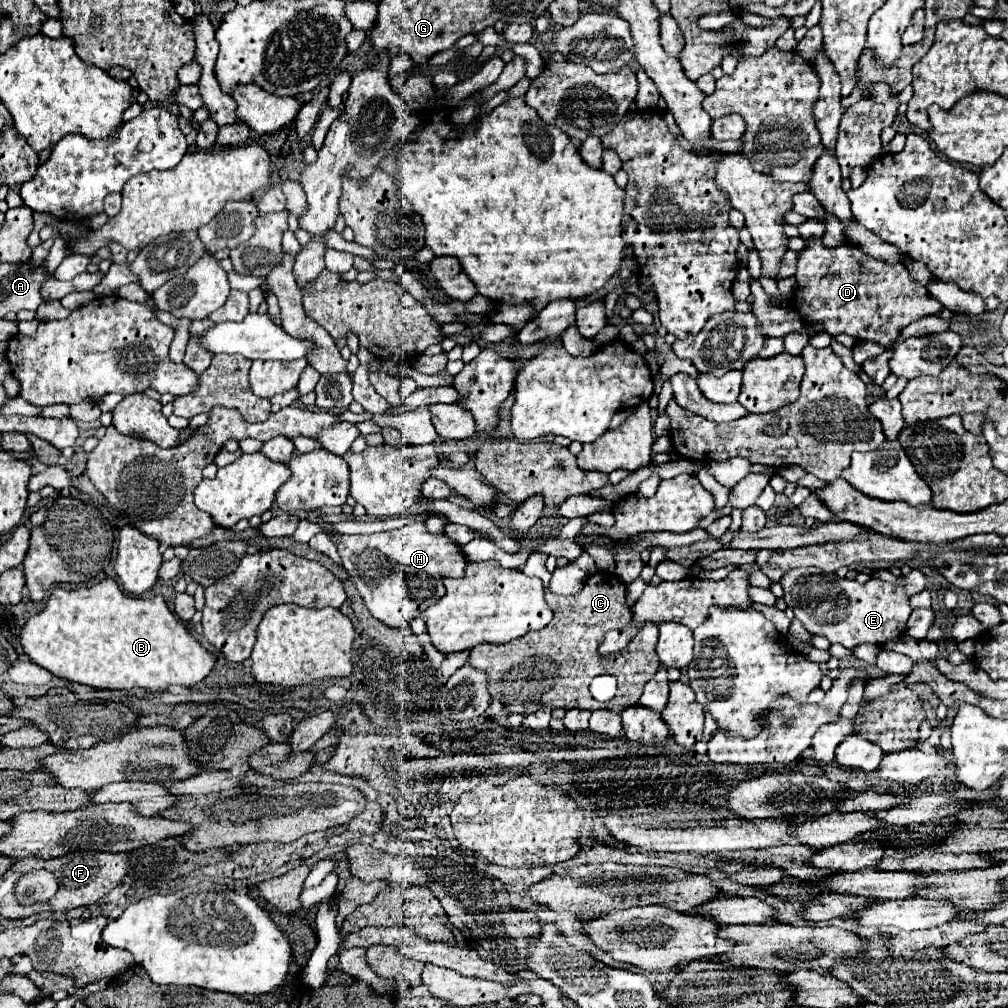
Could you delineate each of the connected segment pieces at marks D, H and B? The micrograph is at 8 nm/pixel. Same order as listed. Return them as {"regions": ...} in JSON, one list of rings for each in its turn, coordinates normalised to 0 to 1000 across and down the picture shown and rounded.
{"regions":[[[[801,237],[801,243],[797,249],[793,249],[793,259],[791,259],[791,271],[789,271],[791,285],[787,289],[787,303],[791,314],[799,322],[816,322],[822,332],[844,332],[850,338],[868,338],[876,344],[882,344],[888,340],[894,332],[894,328],[904,322],[906,318],[920,314],[920,313],[930,313],[936,303],[922,293],[922,289],[910,281],[900,265],[896,261],[880,261],[880,259],[870,259],[862,251],[858,251],[852,243],[842,243],[834,241],[830,245],[818,245],[816,237]]],[[[408,519],[392,527],[370,529],[370,531],[338,531],[334,537],[334,545],[338,551],[340,563],[344,564],[346,572],[352,576],[354,586],[360,592],[368,610],[392,624],[404,622],[410,612],[414,612],[418,606],[422,606],[426,600],[430,600],[439,590],[439,576],[436,574],[459,572],[459,566],[463,561],[457,549],[457,543],[449,539],[443,531],[426,529],[422,519]]],[[[102,574],[94,580],[88,580],[88,582],[76,582],[76,584],[64,584],[64,582],[55,582],[47,594],[47,600],[43,606],[31,610],[23,624],[21,624],[21,630],[19,630],[19,636],[23,640],[23,646],[31,652],[33,658],[41,660],[43,664],[51,666],[55,672],[61,672],[61,674],[66,674],[66,676],[72,676],[72,678],[80,678],[80,680],[86,680],[86,682],[92,682],[92,684],[134,684],[134,682],[140,682],[144,686],[164,686],[166,680],[174,678],[174,680],[180,680],[180,682],[191,682],[193,678],[197,678],[199,674],[203,674],[209,664],[211,664],[211,650],[205,648],[203,642],[199,642],[195,638],[195,634],[182,622],[182,618],[178,616],[178,612],[174,612],[166,598],[162,596],[162,592],[150,592],[150,594],[138,594],[138,592],[130,592],[130,590],[124,590],[118,580],[112,576],[112,574]]]]}

